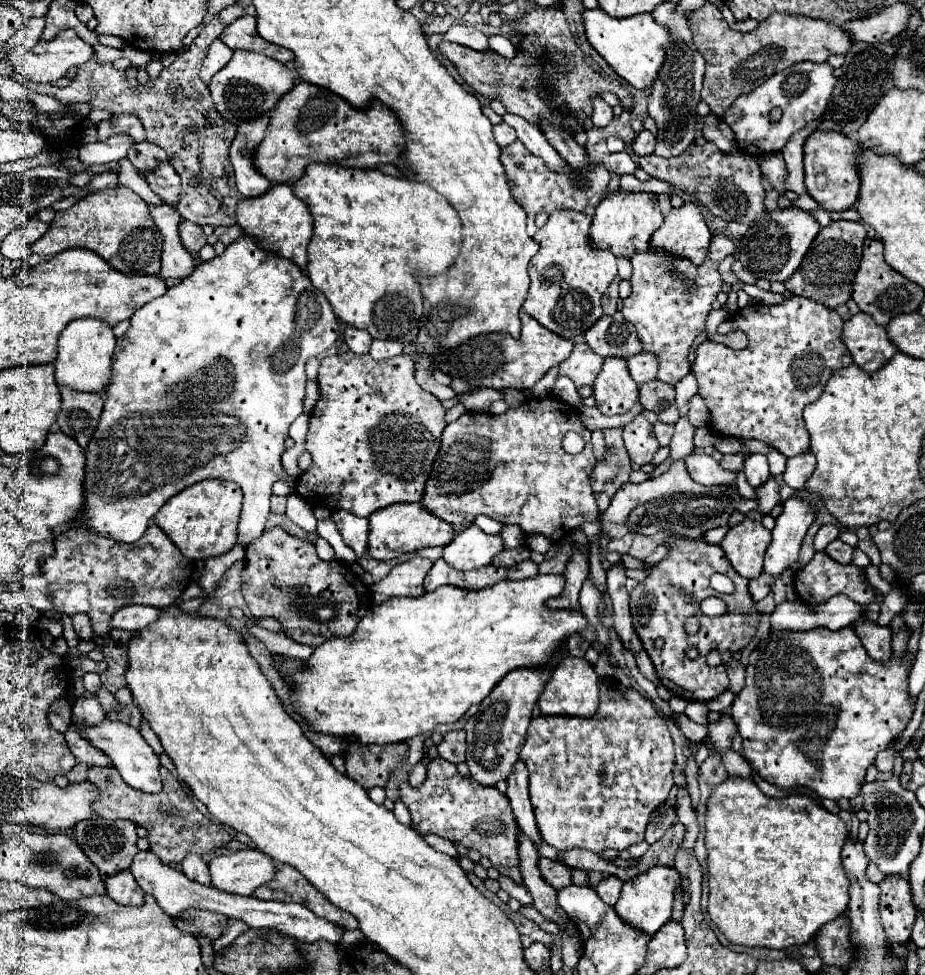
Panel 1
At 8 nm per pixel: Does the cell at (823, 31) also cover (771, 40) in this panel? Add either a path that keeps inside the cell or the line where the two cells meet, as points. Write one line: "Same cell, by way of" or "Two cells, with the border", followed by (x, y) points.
Same cell, by way of (797, 40)

